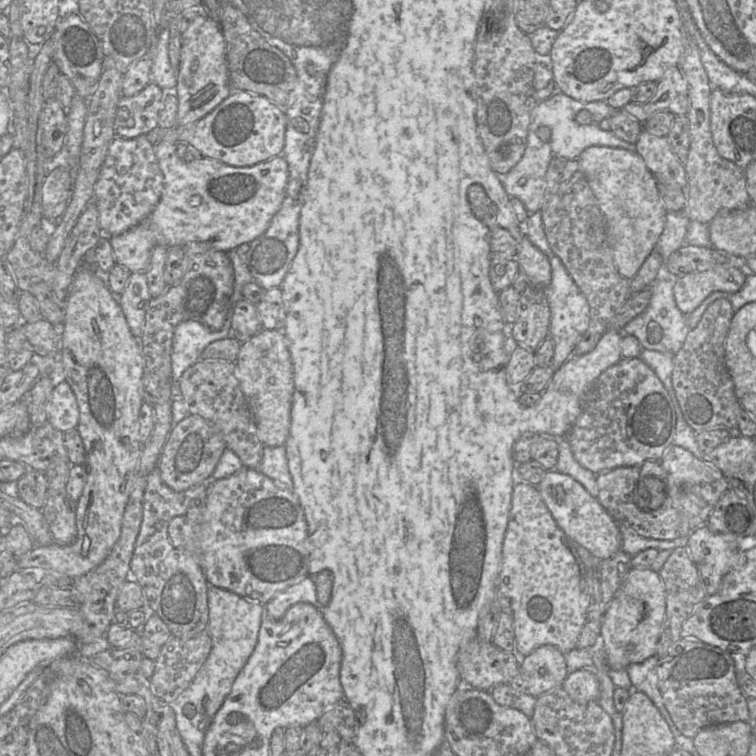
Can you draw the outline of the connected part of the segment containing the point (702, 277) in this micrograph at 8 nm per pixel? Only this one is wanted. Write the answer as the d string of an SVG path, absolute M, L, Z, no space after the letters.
M713 266L704 271L694 271L674 279L673 294L678 309L685 315L691 314L712 292L735 293L745 283L748 271L731 266Z

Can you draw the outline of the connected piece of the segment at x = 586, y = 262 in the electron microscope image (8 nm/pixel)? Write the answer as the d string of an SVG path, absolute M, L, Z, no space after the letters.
M554 157L551 160L546 173L543 205L539 212L542 215L544 232L551 250L559 257L575 284L586 297L590 307L589 326L578 341L573 353L573 355L583 355L592 351L602 335L609 329L612 318L631 295L630 283L619 274L614 264L607 240L605 218L577 159Z

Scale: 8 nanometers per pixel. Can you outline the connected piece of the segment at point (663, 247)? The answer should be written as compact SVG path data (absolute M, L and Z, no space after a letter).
M685 211L666 212L665 226L655 246L663 259L663 266L669 256L685 244L690 219Z

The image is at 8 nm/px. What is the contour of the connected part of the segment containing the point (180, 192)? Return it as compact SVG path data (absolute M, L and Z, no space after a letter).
M160 141L154 145L154 151L163 173L163 191L158 204L138 225L123 234L110 237L116 264L131 273L145 273L155 246L170 248L199 242L215 250L229 252L239 245L250 243L266 231L285 197L288 164L282 154L254 166L234 167L213 158L184 161L176 154L176 144L167 141Z

